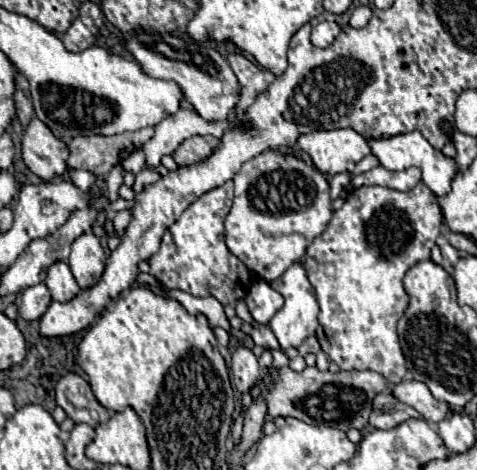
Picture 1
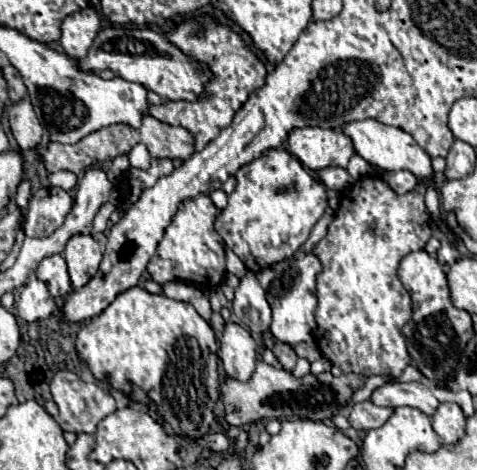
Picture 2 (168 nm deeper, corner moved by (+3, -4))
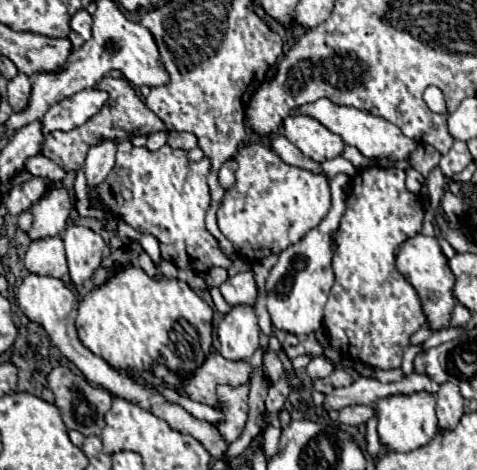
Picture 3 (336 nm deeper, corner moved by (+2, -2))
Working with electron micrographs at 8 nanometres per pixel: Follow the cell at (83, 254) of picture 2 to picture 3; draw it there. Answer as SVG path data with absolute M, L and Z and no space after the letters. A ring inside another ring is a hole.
M68 226L64 230L64 244L66 244L66 258L68 270L74 286L82 286L86 280L92 278L96 268L100 266L104 240L100 234L92 232L86 226Z

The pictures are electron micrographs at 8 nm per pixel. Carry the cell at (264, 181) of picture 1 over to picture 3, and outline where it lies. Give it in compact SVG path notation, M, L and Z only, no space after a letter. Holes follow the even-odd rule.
M258 142L240 146L234 158L238 162L236 184L218 208L218 228L248 264L296 244L328 214L330 186L326 176L288 166L282 158L276 158L274 150Z

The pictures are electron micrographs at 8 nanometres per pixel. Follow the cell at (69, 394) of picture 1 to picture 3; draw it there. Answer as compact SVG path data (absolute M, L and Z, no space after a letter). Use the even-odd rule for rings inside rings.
M58 366L48 374L48 386L56 396L56 406L62 414L62 420L66 424L68 430L78 430L84 436L92 436L92 434L100 434L104 428L104 414L110 410L112 406L112 394L106 392L104 388L92 386L82 374L72 372L66 366Z

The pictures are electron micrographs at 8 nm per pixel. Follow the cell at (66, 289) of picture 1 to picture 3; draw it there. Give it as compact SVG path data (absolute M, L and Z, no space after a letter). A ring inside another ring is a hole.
M42 238L34 240L24 258L26 268L38 276L52 276L64 278L68 274L66 256L64 256L64 242L62 238Z

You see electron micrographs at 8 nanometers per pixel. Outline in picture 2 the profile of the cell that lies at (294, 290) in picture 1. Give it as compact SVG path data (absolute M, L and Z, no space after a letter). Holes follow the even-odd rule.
M305 254L299 260L289 260L289 262L277 262L271 268L261 270L259 282L265 290L267 302L273 310L273 322L271 322L271 334L279 342L287 342L291 346L299 342L309 342L313 340L313 334L317 330L315 324L315 308L317 308L317 274L321 272L321 262L315 254Z

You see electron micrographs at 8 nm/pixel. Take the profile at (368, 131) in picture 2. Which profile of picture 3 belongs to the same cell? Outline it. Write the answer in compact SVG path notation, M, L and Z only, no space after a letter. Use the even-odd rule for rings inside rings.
M320 98L308 106L302 106L298 110L300 114L306 114L306 116L312 116L316 118L318 122L322 122L328 130L332 130L334 134L342 136L342 140L348 144L348 146L356 146L364 156L368 158L388 158L388 160L406 160L410 158L410 154L416 150L416 142L408 136L402 134L402 130L398 126L394 126L392 122L380 118L380 116L374 116L370 112L362 112L362 110L356 110L356 108L346 108L346 106L336 106L332 104L328 98Z

